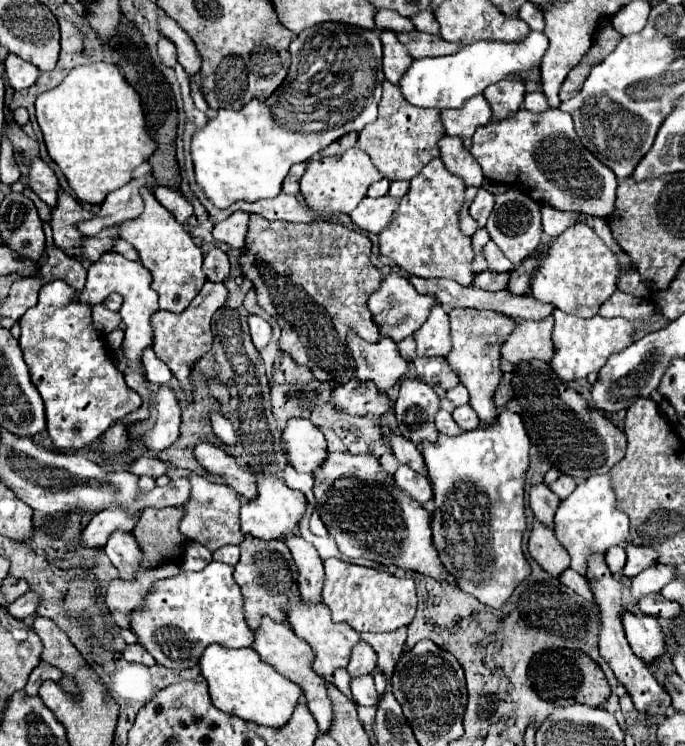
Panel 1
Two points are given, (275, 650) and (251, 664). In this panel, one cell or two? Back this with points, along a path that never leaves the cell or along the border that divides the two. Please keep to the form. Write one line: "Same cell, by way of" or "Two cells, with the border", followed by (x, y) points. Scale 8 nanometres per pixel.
Two cells, with the border (251, 647), (258, 652), (260, 658), (266, 664), (269, 664), (276, 672), (297, 684), (302, 689), (302, 698)

